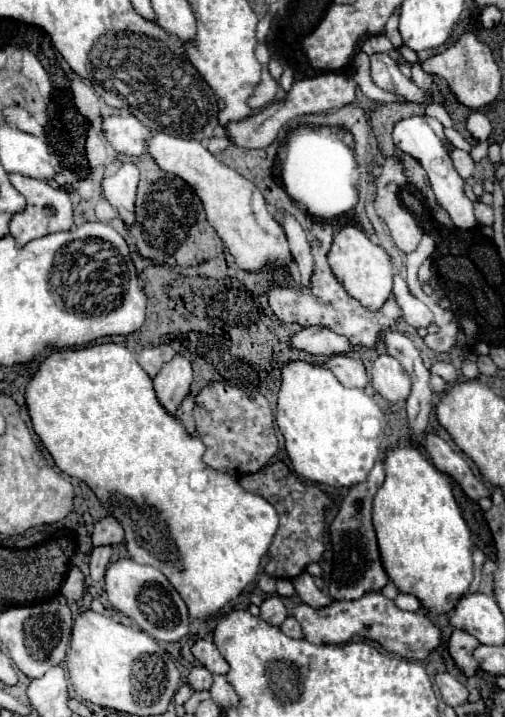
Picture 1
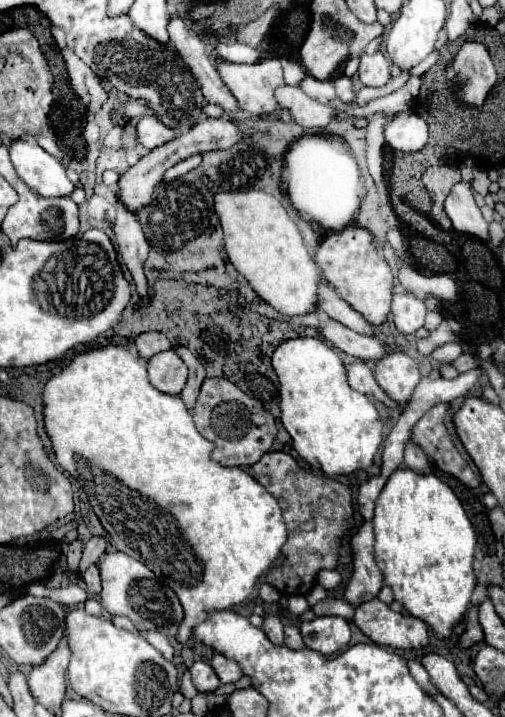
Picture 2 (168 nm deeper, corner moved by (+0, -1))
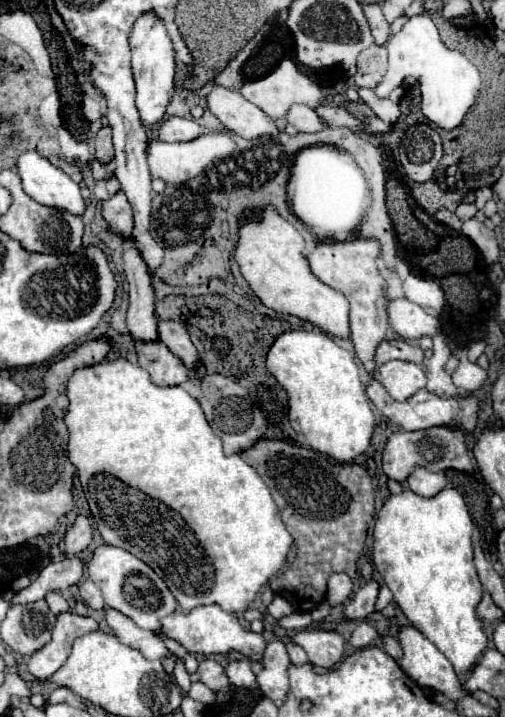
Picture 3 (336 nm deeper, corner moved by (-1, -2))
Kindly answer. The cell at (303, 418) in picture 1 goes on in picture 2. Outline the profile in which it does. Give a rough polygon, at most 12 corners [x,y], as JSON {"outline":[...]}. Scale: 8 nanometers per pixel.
{"outline":[[320,337],[278,345],[280,421],[328,477],[372,473],[382,421]]}

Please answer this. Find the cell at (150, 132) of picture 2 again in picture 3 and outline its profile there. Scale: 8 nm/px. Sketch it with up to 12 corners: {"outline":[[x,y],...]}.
{"outline":[[167,118],[161,142],[189,142],[203,126],[189,118]]}

